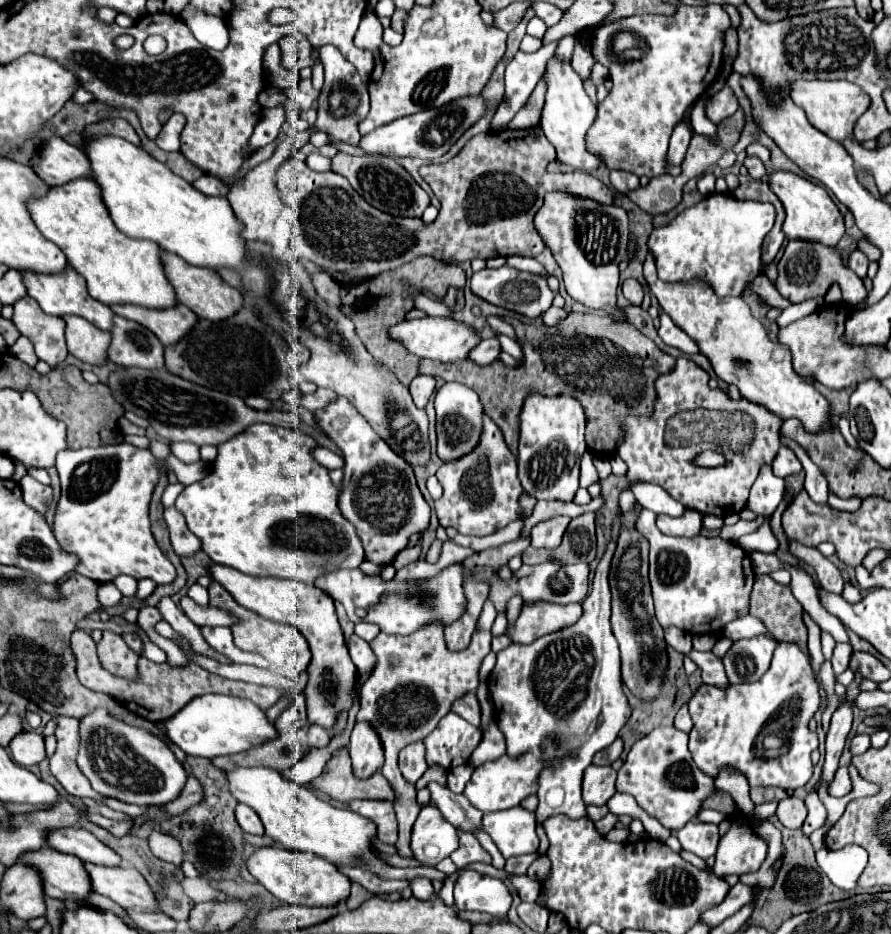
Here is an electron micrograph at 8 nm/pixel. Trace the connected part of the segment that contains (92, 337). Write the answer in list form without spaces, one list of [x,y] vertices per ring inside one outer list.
[[[64,316],[68,352],[92,366],[102,366],[108,360],[110,332],[100,332],[80,316]]]

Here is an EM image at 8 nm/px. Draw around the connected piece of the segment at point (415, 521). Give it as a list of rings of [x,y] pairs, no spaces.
[[[336,398],[336,402],[314,412],[314,416],[328,438],[332,438],[342,450],[344,484],[338,500],[340,510],[356,526],[364,544],[366,560],[390,564],[394,554],[406,548],[408,536],[426,530],[430,522],[430,506],[416,486],[410,464],[400,460],[400,456],[396,456],[380,436],[376,436],[368,420],[348,400]]]

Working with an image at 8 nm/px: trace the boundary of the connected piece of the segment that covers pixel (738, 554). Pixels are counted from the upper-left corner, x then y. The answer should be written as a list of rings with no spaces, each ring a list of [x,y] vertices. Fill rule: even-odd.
[[[650,510],[640,512],[636,528],[650,544],[650,586],[662,628],[676,626],[690,634],[718,634],[728,622],[748,614],[754,570],[738,544],[722,538],[666,536],[656,528],[656,514]]]

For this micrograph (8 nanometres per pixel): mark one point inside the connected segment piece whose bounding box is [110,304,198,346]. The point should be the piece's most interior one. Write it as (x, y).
(170, 325)

